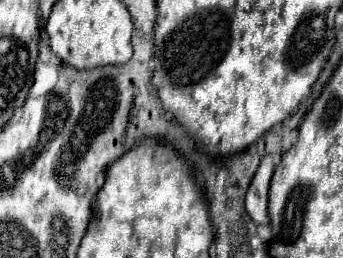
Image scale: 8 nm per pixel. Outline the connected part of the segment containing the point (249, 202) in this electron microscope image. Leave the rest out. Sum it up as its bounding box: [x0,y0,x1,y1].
[246,155,276,225]

